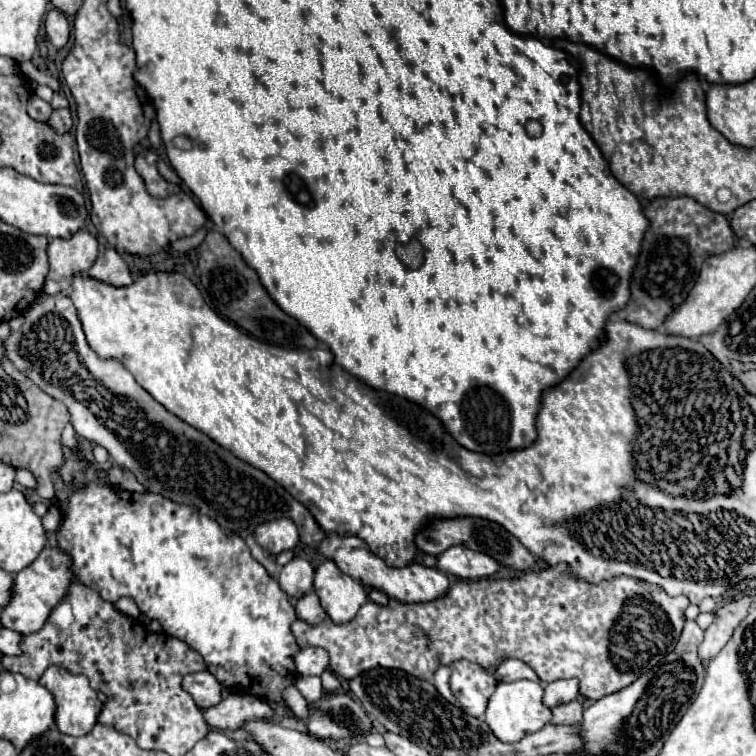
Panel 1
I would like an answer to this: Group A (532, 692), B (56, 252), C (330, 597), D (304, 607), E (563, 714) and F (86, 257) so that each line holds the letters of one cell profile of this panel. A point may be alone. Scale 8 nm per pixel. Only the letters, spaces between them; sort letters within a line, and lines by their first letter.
A
B F
C
D
E

